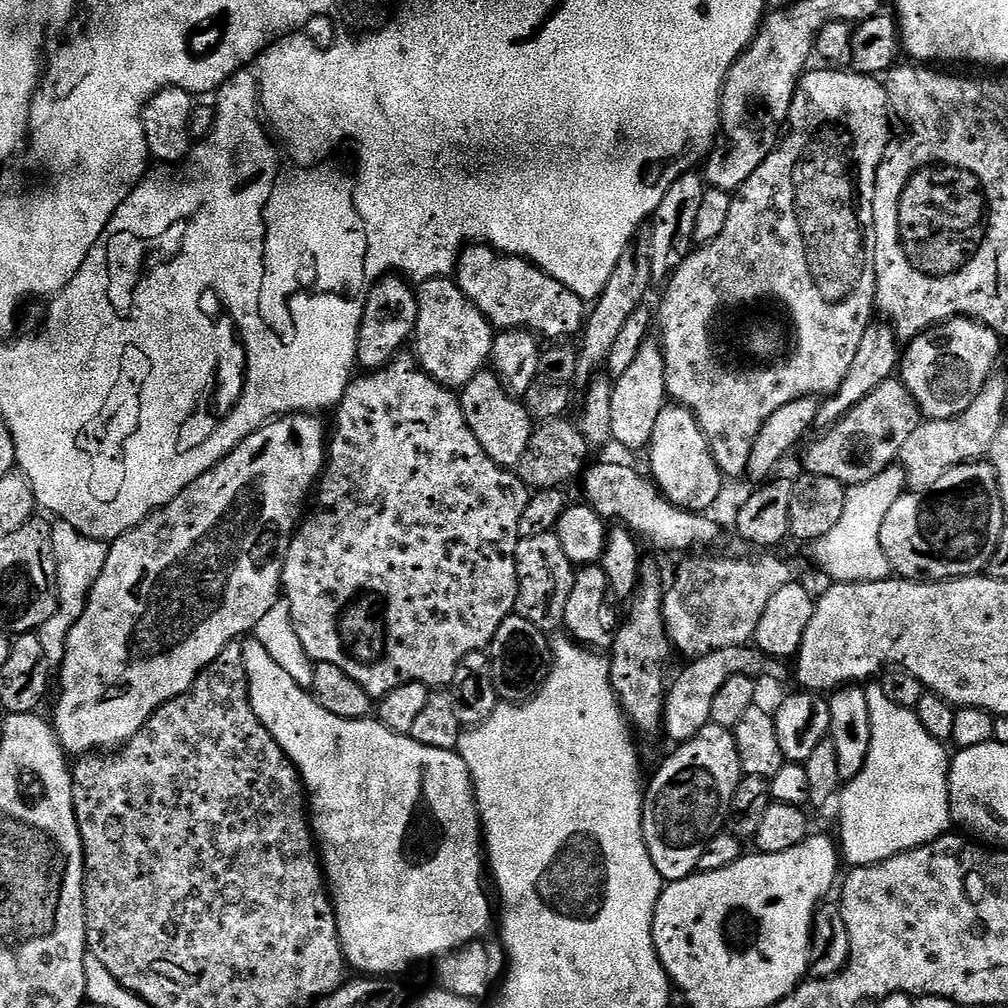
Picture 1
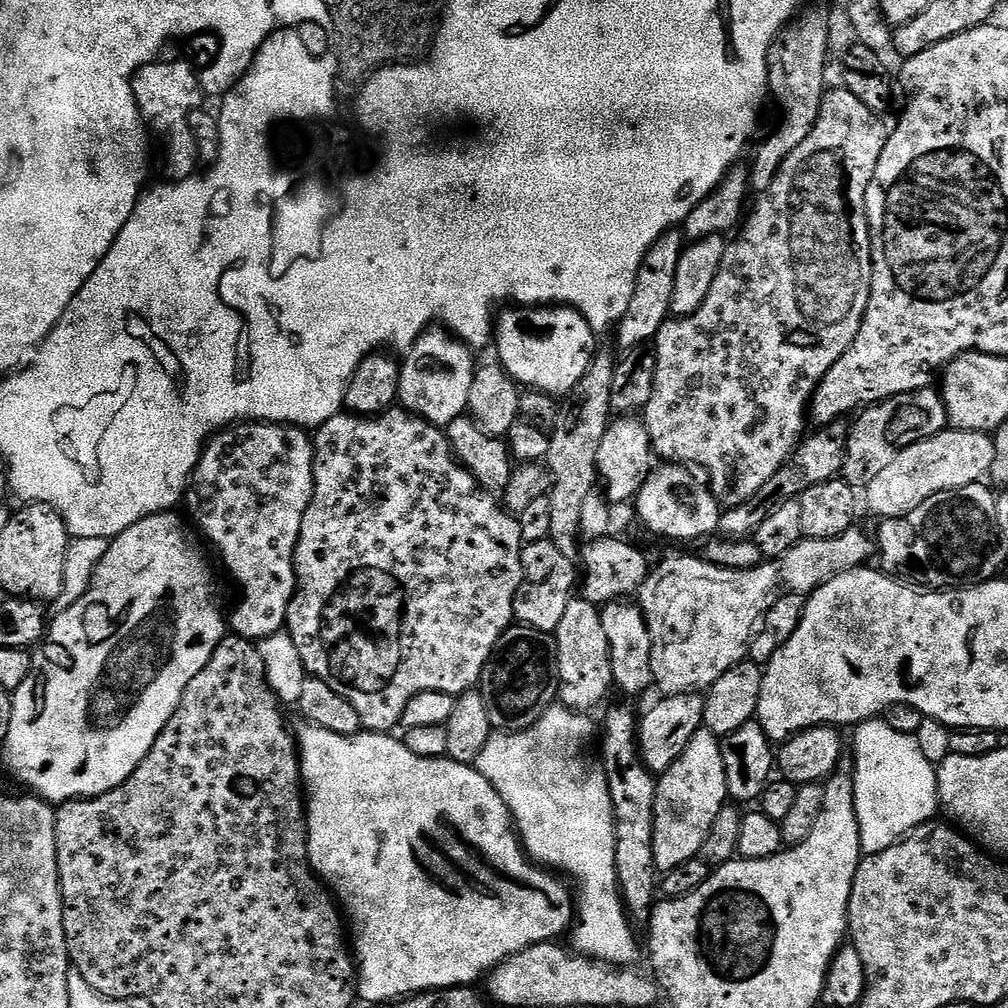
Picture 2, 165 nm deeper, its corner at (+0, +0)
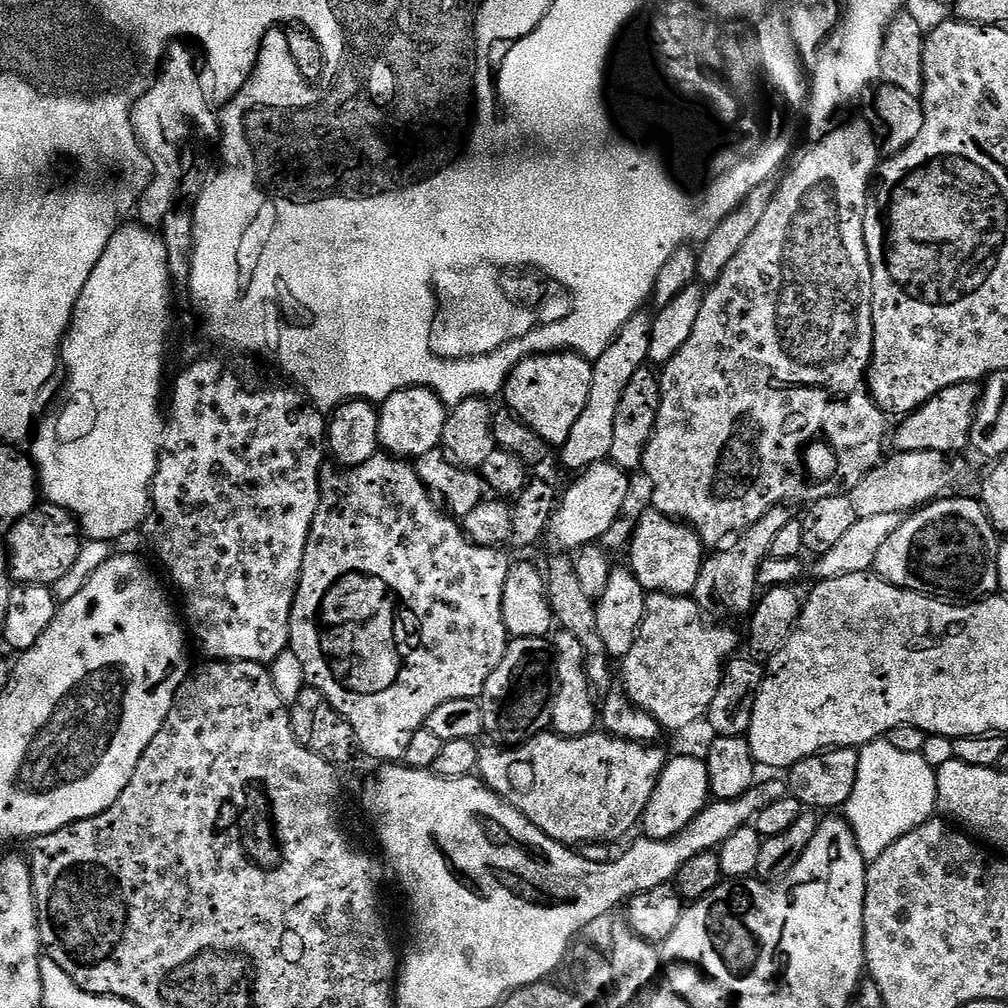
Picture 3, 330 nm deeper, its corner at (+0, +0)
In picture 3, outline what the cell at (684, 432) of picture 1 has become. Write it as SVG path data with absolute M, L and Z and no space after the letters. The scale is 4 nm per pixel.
M655 510L647 511L641 514L640 521L635 521L630 541L633 574L645 593L665 592L671 596L691 597L706 559L705 545L687 523L661 516Z

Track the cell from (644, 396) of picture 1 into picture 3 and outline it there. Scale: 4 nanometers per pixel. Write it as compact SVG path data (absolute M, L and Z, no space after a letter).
M605 462L585 468L575 477L576 480L568 489L563 489L552 519L548 521L546 540L553 544L553 549L579 550L603 541L606 530L618 519L621 519L624 503L628 500L629 473L617 464Z

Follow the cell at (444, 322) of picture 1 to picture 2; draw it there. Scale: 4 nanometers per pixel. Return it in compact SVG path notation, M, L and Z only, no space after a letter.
M429 330L419 336L400 364L398 404L405 412L421 416L427 424L447 426L454 418L465 415L470 402L470 382L478 367L472 361L473 349L447 331Z

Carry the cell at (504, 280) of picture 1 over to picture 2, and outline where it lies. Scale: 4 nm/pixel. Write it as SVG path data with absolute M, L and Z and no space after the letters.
M508 306L505 307L494 320L494 348L496 344L496 352L500 355L500 357L498 357L500 367L506 370L506 374L510 379L516 381L521 389L544 392L546 395L553 398L567 398L567 396L578 386L578 382L582 382L586 370L590 370L592 360L596 357L598 351L596 340L598 340L598 333L592 329L590 322L586 322L586 318L582 318L576 309L567 306Z

